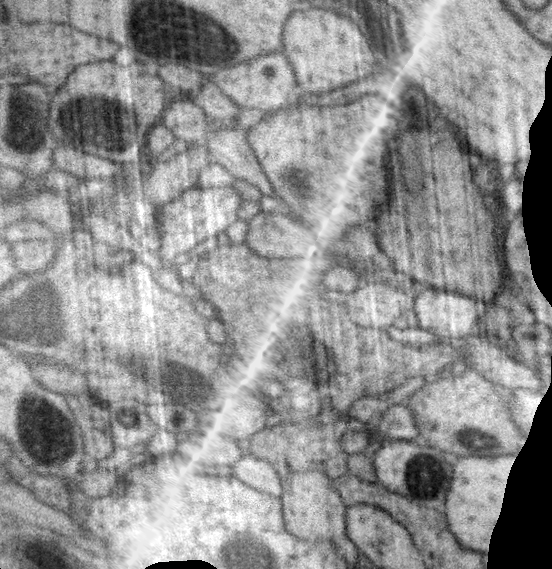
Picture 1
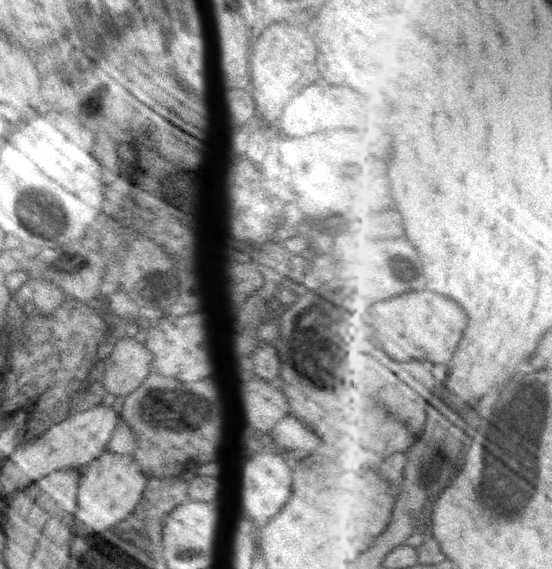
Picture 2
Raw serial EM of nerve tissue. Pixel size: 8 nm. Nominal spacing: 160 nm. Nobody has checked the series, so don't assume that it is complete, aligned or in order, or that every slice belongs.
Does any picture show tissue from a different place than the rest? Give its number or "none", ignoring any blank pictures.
none

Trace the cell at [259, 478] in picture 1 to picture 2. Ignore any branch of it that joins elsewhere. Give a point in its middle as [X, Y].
[75, 440]

